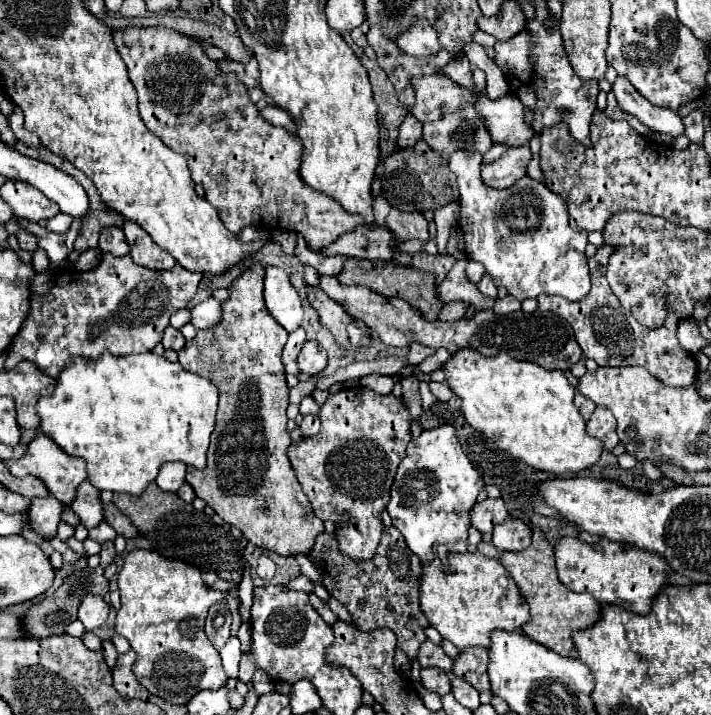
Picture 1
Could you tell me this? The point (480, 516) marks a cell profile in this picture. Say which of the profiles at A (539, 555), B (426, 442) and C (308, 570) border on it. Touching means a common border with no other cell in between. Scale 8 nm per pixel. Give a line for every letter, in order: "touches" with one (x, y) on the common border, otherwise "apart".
A: apart
B: touches (469, 513)
C: apart

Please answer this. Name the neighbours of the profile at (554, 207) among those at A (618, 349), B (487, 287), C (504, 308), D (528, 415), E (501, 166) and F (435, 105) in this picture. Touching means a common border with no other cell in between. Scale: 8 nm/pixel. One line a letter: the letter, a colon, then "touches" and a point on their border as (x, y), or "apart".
A: touches (569, 299)
B: touches (491, 278)
C: touches (515, 297)
D: apart
E: touches (492, 186)
F: touches (465, 150)

